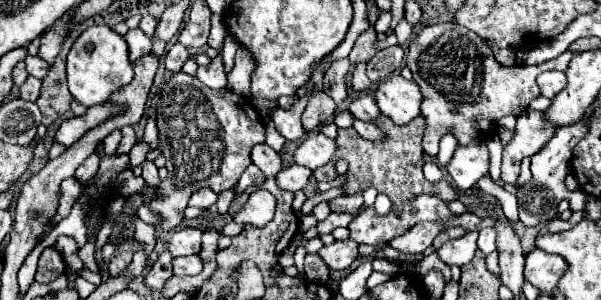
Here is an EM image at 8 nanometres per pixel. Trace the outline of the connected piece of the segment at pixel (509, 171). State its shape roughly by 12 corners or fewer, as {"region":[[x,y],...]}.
{"region":[[522,112],[504,146],[502,182],[516,184],[522,158],[552,136],[542,112]]}

